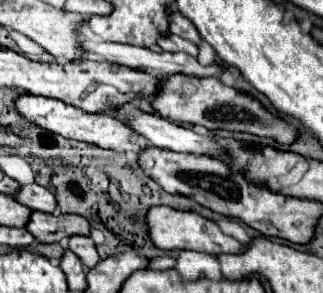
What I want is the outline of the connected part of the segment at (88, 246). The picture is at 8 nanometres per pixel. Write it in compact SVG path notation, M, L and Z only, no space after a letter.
M80 235L70 237L68 245L70 245L70 251L72 251L74 255L78 255L80 261L82 261L88 269L92 269L92 267L100 261L98 251L96 251L96 245L94 245L94 241L92 241L90 237L80 237Z

